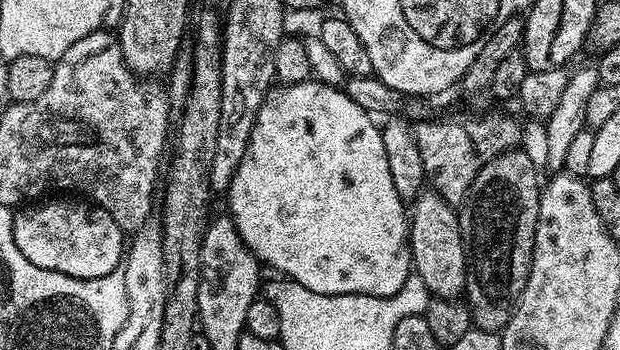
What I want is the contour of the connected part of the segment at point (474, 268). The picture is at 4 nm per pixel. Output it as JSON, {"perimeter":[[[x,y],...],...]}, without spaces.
{"perimeter":[[[521,150],[505,151],[496,155],[487,165],[483,165],[459,211],[467,264],[465,295],[473,313],[474,328],[478,331],[499,333],[509,324],[509,318],[512,317],[523,293],[523,285],[527,285],[529,280],[529,267],[533,264],[533,242],[543,183],[542,180],[537,180],[537,167],[533,164],[532,157]]]}

